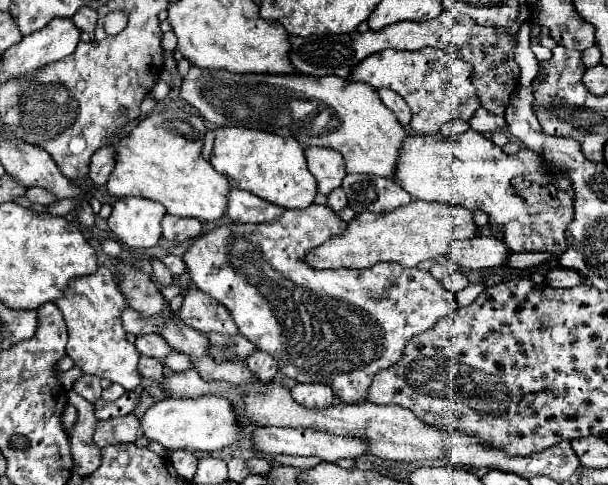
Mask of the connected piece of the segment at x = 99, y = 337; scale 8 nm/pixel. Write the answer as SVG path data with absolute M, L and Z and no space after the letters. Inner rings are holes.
M99 265L93 275L71 279L63 297L57 299L55 305L63 313L69 329L67 355L83 373L111 379L127 391L133 391L143 381L137 369L137 349L125 341L125 331L121 327L121 313L127 307L127 301L123 293L119 293L109 265Z

